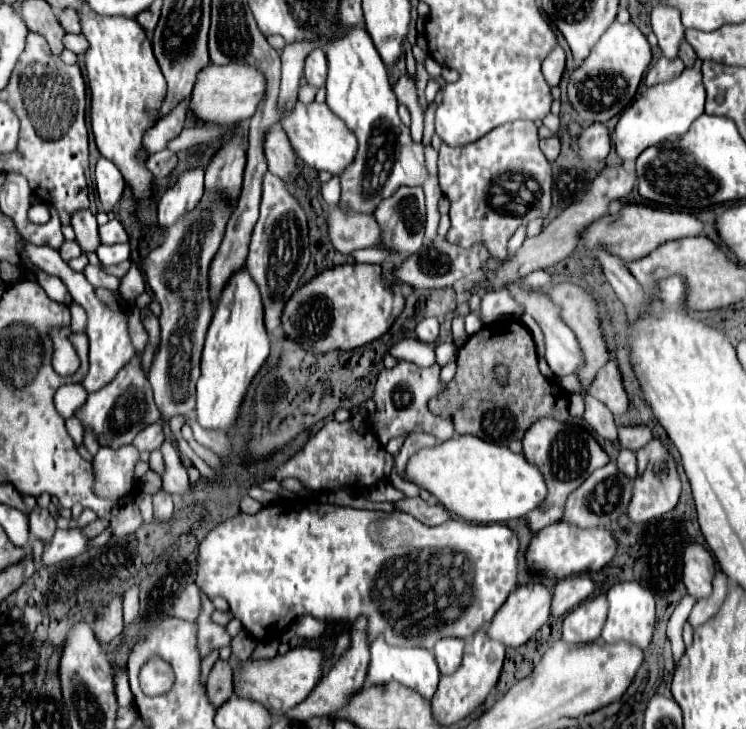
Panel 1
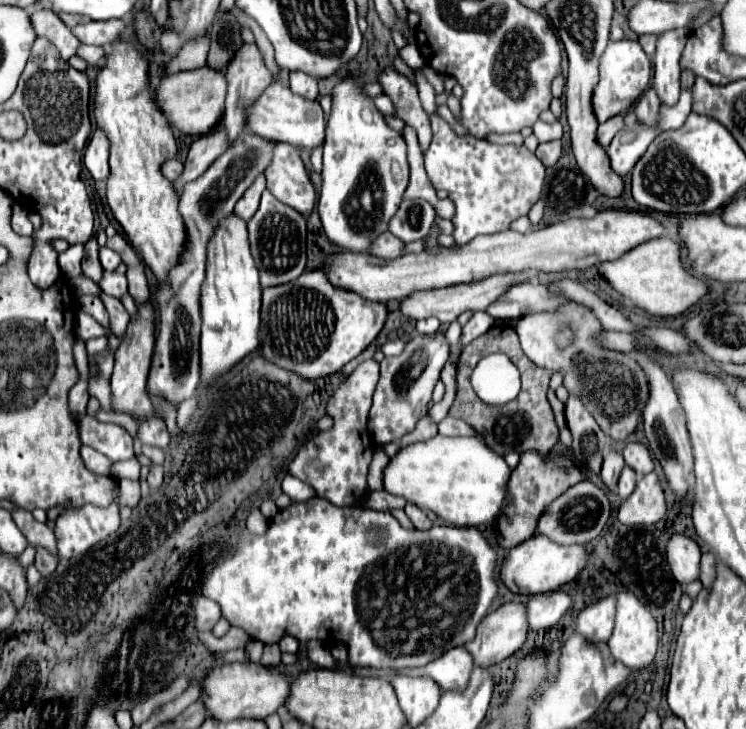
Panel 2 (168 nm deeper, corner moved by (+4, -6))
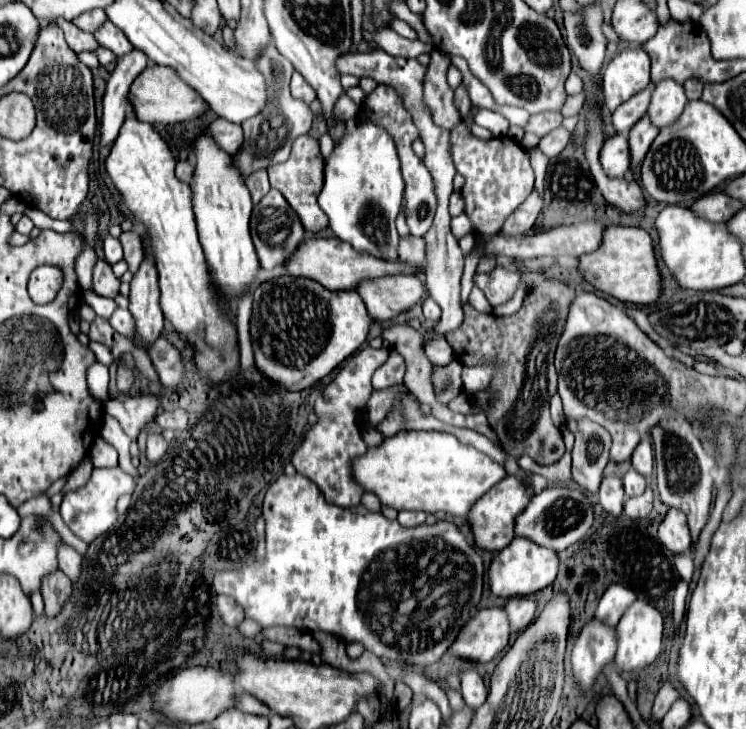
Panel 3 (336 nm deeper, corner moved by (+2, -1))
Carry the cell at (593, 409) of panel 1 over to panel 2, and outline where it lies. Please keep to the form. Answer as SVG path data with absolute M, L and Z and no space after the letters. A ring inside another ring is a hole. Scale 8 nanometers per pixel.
M610 450L606 454L606 458L602 462L602 470L600 470L600 476L602 476L608 490L616 490L616 482L618 482L622 468L624 468L624 458L620 456L620 452Z

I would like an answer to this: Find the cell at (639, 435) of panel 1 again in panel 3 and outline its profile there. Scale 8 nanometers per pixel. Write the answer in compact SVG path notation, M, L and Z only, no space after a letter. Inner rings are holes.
M640 441L640 445L634 449L632 467L634 467L640 475L644 475L646 479L650 479L650 475L652 475L652 471L654 471L654 453L652 453L650 441Z

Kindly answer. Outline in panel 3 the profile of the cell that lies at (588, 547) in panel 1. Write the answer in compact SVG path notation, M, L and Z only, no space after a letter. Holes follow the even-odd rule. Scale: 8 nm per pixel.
M514 537L508 547L498 551L488 567L490 577L490 591L498 597L518 597L518 595L532 595L556 579L558 573L558 555L552 549L540 547L534 541L524 537Z

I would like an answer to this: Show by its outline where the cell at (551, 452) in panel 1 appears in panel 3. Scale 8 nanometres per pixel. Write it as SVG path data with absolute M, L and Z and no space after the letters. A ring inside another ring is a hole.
M508 475L506 479L502 479L500 483L496 483L480 501L476 501L476 505L472 505L472 509L468 511L468 523L474 535L474 543L480 549L488 549L498 553L500 549L504 549L512 539L514 539L514 519L518 513L524 511L524 507L528 505L532 497L532 489L524 487L520 479Z

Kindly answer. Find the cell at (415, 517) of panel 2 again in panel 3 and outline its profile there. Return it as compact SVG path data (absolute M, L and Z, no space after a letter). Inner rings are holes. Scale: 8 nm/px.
M400 511L398 513L398 523L404 527L416 527L426 521L426 513L422 511Z

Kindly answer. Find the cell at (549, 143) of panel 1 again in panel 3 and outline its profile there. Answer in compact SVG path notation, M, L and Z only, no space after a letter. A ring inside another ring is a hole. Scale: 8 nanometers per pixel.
M556 127L556 129L550 131L546 137L540 139L540 149L544 151L544 155L556 157L556 155L566 147L566 143L570 141L570 137L572 137L572 133L570 133L568 129Z

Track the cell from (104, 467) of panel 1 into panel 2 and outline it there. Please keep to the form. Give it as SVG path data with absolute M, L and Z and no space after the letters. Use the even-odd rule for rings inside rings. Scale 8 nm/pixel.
M84 416L78 422L78 432L82 444L98 450L110 460L128 460L134 456L132 436L116 424L104 424L96 418Z

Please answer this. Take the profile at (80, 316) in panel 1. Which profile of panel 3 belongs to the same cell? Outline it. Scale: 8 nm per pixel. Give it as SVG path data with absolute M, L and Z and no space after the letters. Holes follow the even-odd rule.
M118 309L112 317L110 317L110 325L124 337L132 337L132 333L136 331L136 325L132 321L132 313L128 309Z

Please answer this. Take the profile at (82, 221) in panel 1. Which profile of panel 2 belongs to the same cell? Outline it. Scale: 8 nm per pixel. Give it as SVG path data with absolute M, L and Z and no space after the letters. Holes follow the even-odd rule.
M90 238L86 244L84 244L84 260L82 260L82 272L92 278L94 282L98 282L102 278L102 266L100 266L100 260L98 260L98 242L96 238Z

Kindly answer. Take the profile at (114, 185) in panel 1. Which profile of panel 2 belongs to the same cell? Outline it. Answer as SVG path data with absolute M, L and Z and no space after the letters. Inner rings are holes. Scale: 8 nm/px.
M96 130L94 136L90 138L90 144L84 152L84 164L96 182L108 182L108 176L110 176L108 140L100 130Z

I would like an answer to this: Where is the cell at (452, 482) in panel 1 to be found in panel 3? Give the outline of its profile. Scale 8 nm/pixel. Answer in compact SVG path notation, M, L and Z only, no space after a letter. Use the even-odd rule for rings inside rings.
M400 431L380 445L368 447L368 453L354 457L350 467L356 483L374 493L386 507L424 513L444 511L456 517L464 517L474 501L506 477L502 465L474 447L458 443L454 435L440 431Z

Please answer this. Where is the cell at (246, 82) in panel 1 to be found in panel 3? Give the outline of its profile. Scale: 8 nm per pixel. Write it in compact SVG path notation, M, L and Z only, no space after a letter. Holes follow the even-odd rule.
M150 65L136 77L128 93L128 101L134 107L136 117L150 125L172 125L190 121L208 109L208 105L202 103L202 97L194 89L190 89L190 85L184 85L176 71L160 65Z

